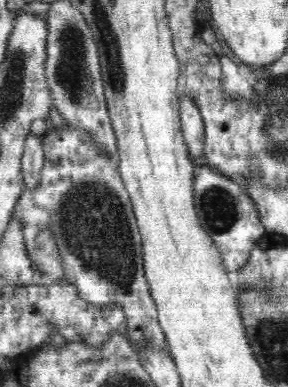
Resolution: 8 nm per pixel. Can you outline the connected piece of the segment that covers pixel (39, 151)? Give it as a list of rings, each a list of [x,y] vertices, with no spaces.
[[[29,134],[24,143],[20,169],[26,189],[37,189],[43,165],[45,152],[42,137]]]

